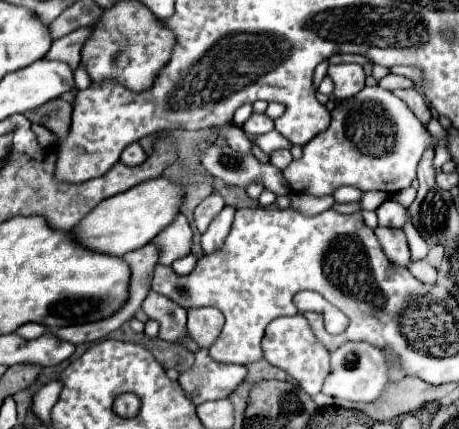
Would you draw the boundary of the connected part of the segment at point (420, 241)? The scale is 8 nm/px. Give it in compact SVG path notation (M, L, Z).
M408 214L408 220L404 225L404 232L407 237L407 241L410 248L410 254L412 254L412 262L416 262L416 260L422 260L422 258L426 258L426 254L428 254L428 244L424 242L424 238L422 238L420 232L416 230L415 226L412 224L412 218L410 214Z

